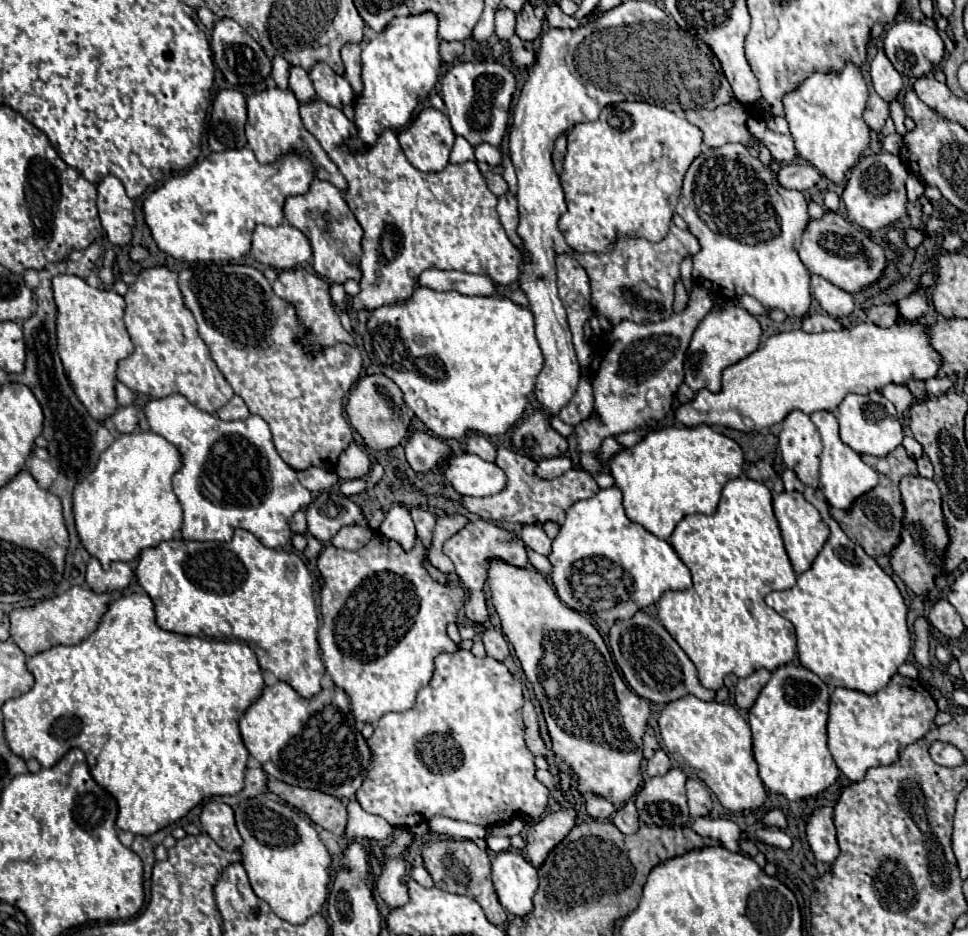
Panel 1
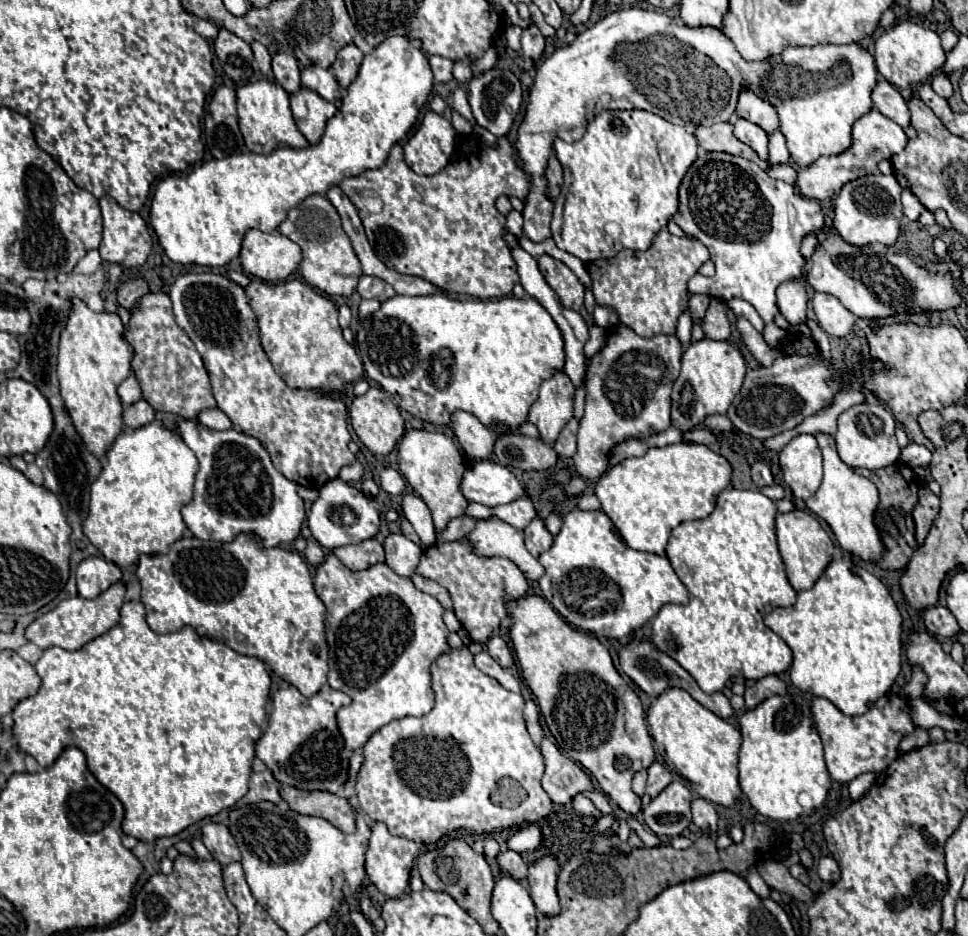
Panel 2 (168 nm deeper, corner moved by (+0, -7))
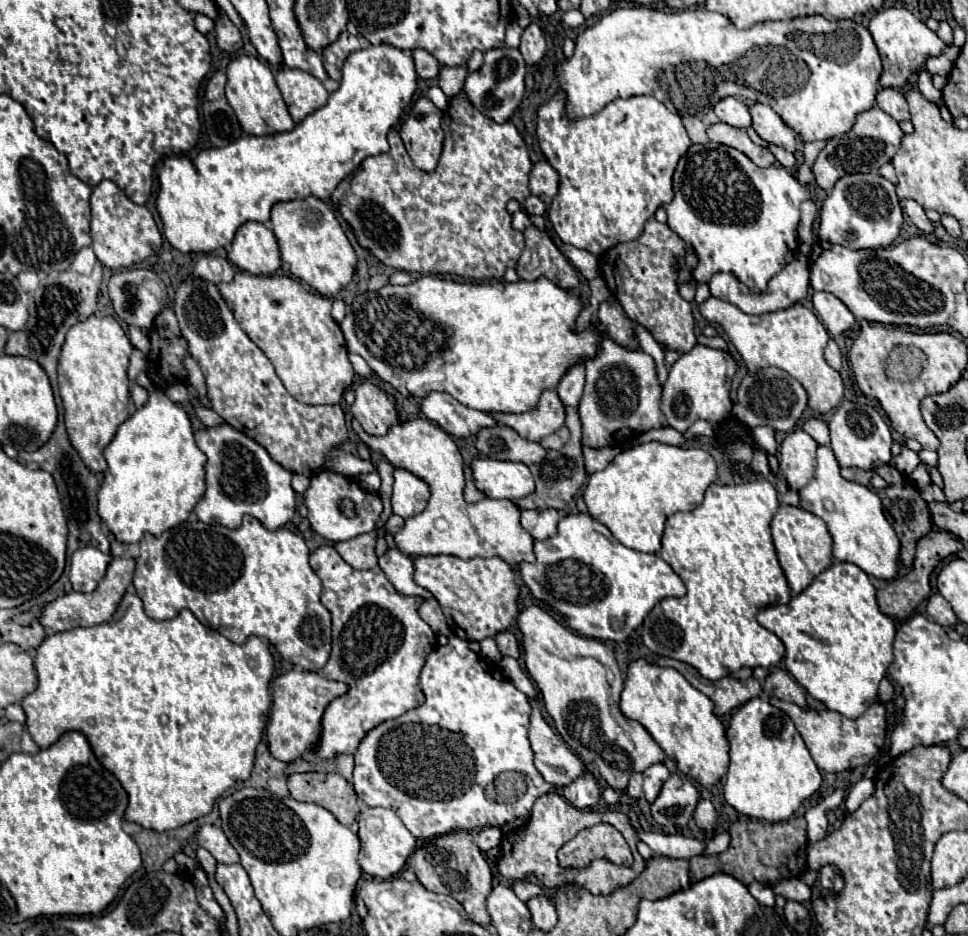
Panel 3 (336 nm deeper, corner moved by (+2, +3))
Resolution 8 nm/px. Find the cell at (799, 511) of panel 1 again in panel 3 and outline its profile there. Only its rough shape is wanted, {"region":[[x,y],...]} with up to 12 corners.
{"region":[[780,505],[778,561],[794,593],[832,565],[826,523]]}

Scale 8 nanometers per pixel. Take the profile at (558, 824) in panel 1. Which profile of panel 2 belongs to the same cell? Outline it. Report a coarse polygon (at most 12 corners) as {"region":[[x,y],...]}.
{"region":[[542,857],[528,867],[528,891],[544,917],[560,915],[558,863]]}

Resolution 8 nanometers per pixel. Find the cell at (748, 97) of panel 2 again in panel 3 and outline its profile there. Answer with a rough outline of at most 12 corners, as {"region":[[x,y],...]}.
{"region":[[752,103],[756,133],[788,151],[796,151],[794,133],[764,103]]}

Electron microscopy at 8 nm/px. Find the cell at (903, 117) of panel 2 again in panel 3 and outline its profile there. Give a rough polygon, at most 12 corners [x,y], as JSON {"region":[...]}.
{"region":[[882,89],[876,103],[896,121],[910,119],[898,89]]}

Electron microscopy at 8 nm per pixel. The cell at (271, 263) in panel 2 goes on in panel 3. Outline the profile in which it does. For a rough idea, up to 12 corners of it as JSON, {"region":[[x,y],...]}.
{"region":[[264,223],[236,231],[228,259],[252,275],[280,269],[278,239]]}

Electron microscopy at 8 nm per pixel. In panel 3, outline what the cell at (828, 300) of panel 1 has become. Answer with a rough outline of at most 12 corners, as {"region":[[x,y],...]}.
{"region":[[816,291],[818,319],[838,335],[854,325],[852,311],[836,295]]}

